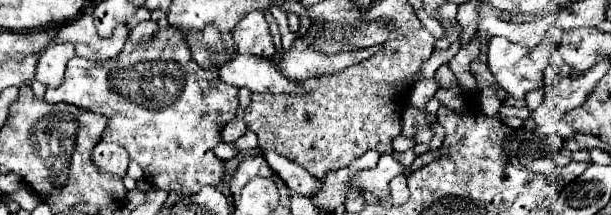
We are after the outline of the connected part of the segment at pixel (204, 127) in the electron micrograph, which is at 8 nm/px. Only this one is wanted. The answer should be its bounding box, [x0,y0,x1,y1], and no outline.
[45,28,239,196]

